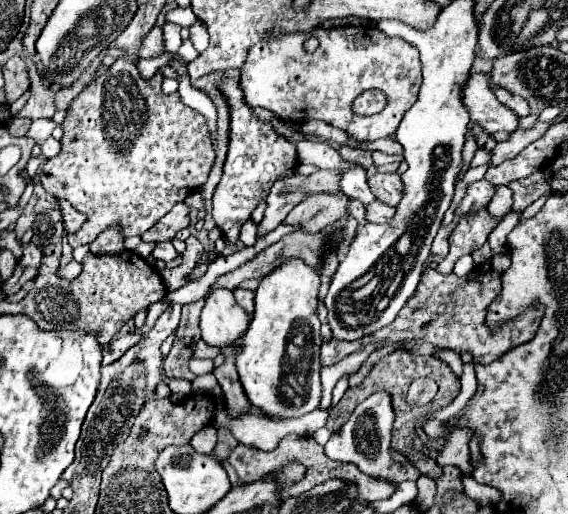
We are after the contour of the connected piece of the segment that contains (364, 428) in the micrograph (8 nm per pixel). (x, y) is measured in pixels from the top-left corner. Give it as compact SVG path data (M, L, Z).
M384 390L374 392L368 396L364 402L356 406L348 422L332 434L332 438L326 442L326 456L336 462L352 462L356 464L362 472L390 480L394 484L402 480L416 480L420 476L418 470L414 470L410 464L398 464L390 456L390 430L394 424L394 410L392 410L392 400L390 394Z

